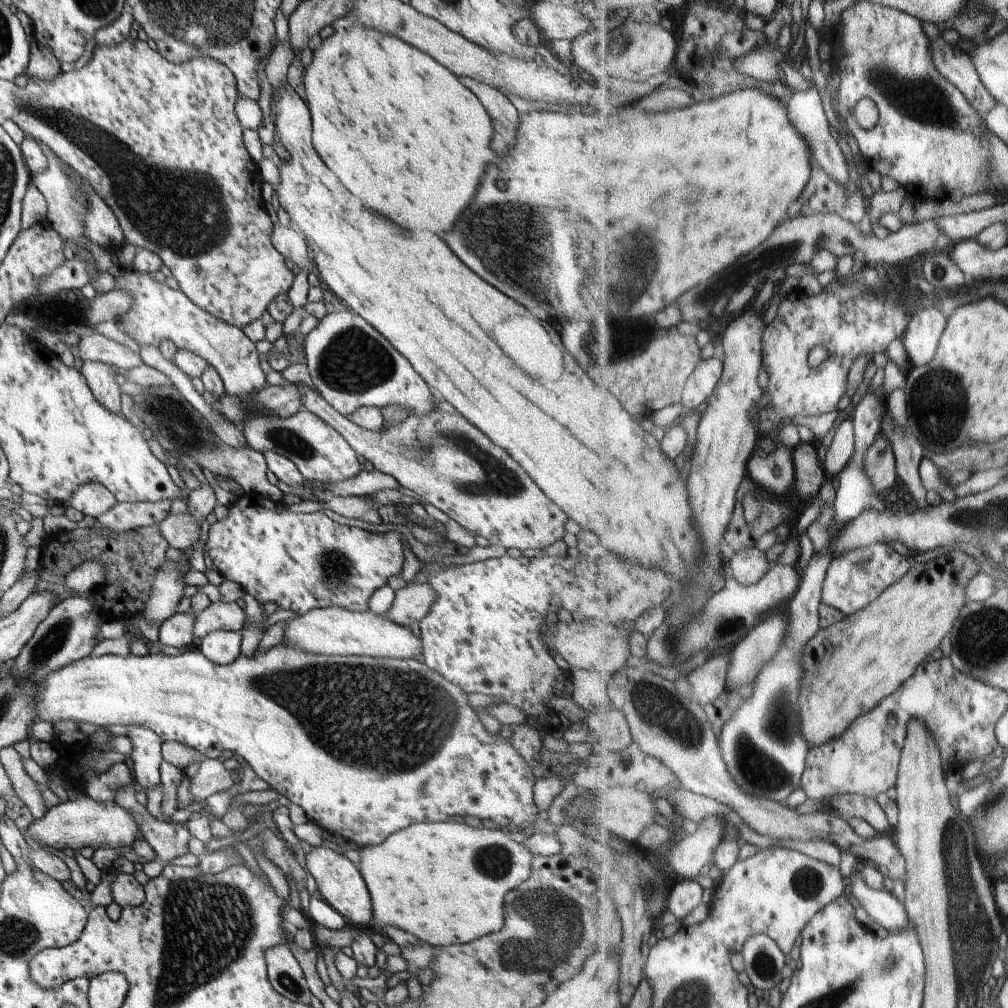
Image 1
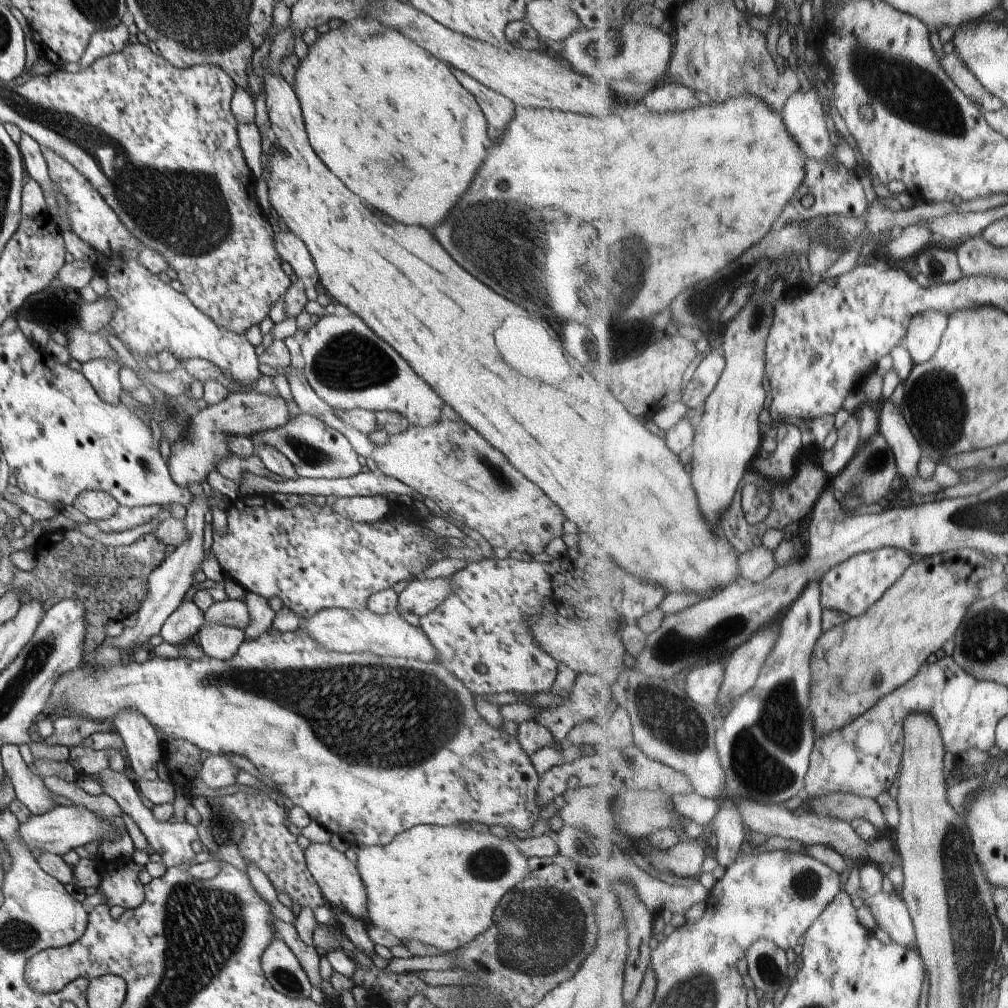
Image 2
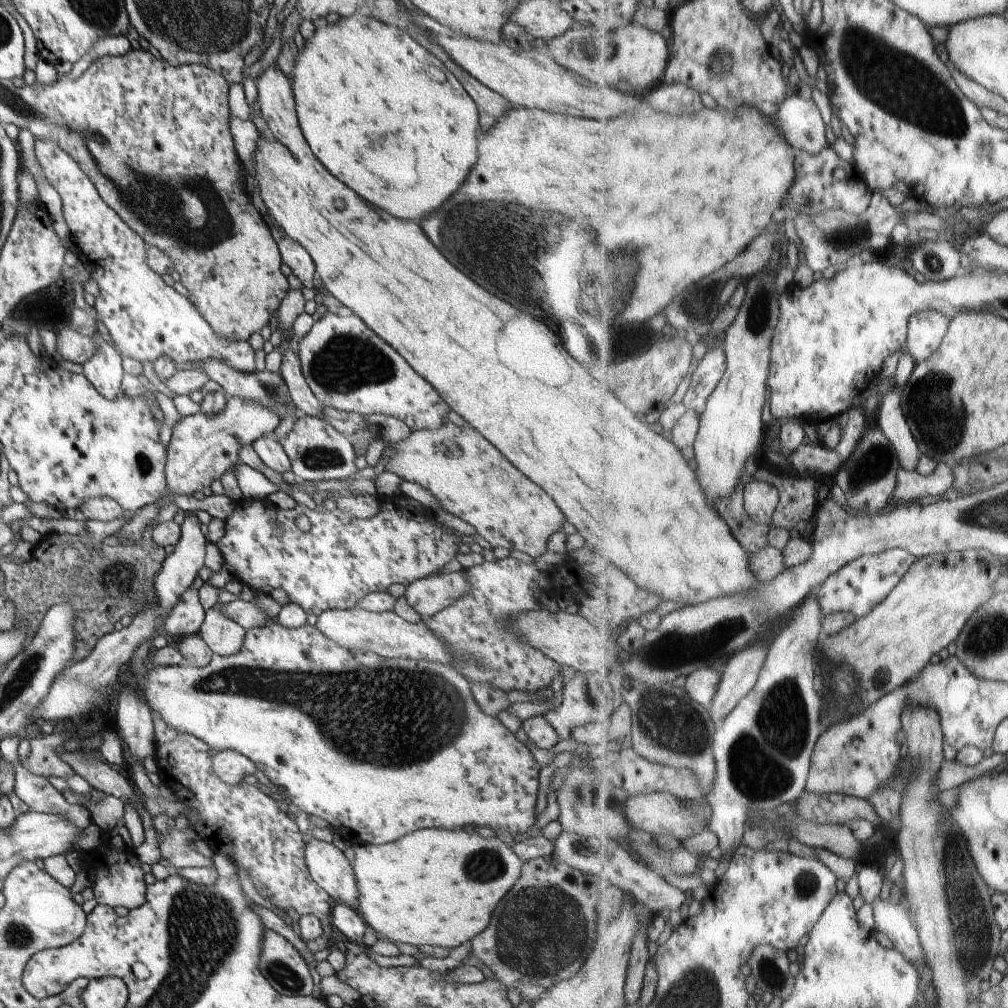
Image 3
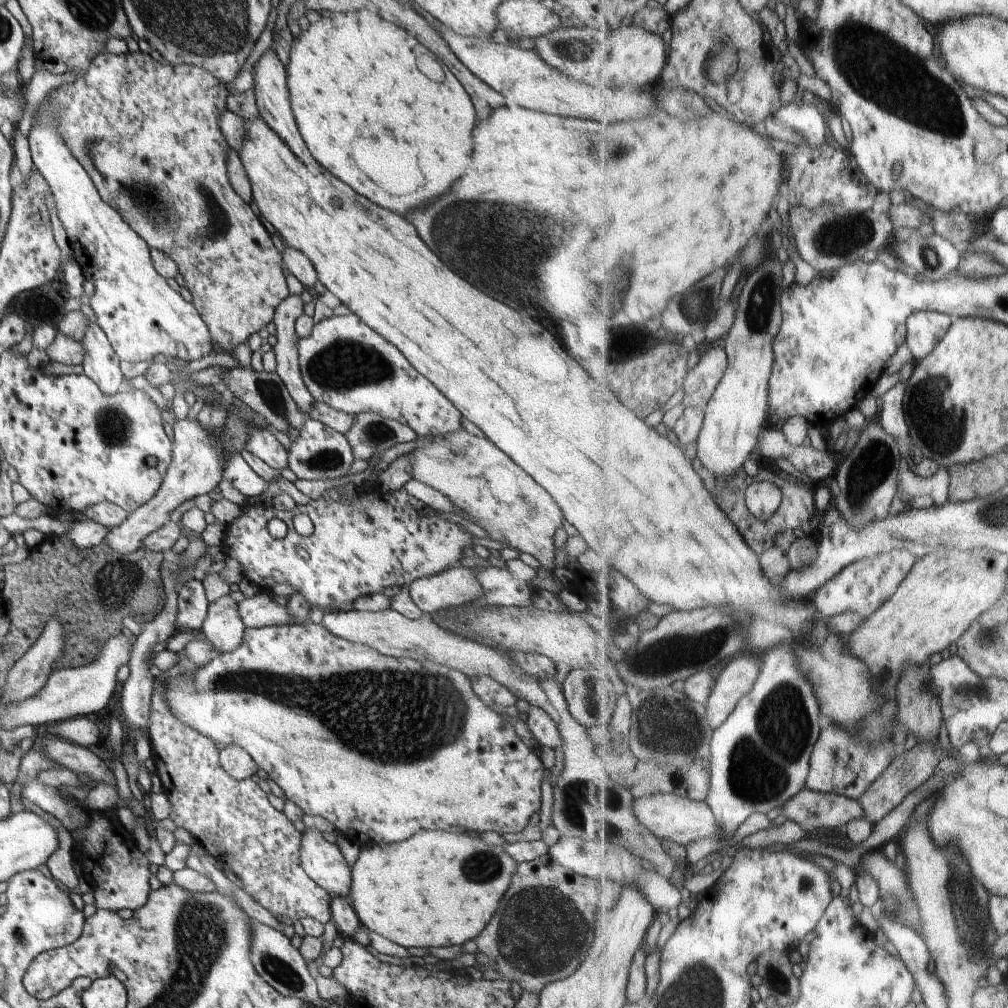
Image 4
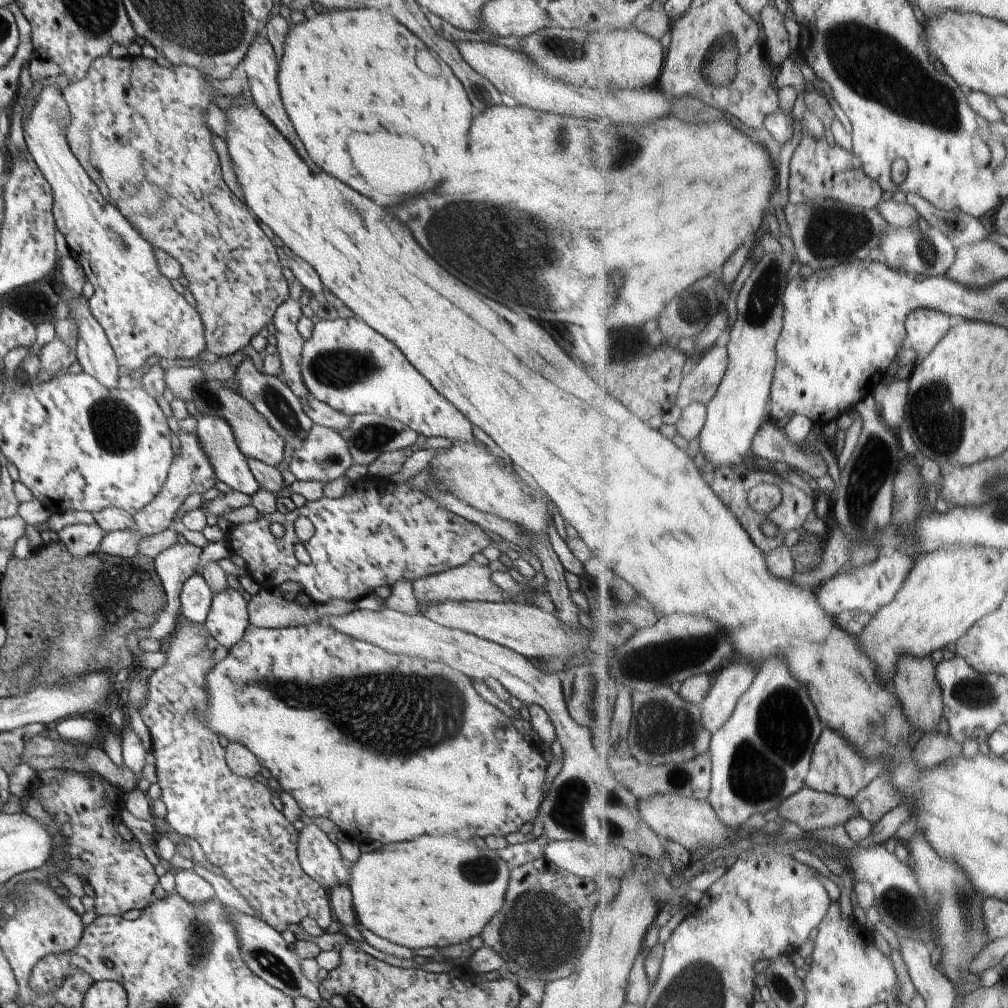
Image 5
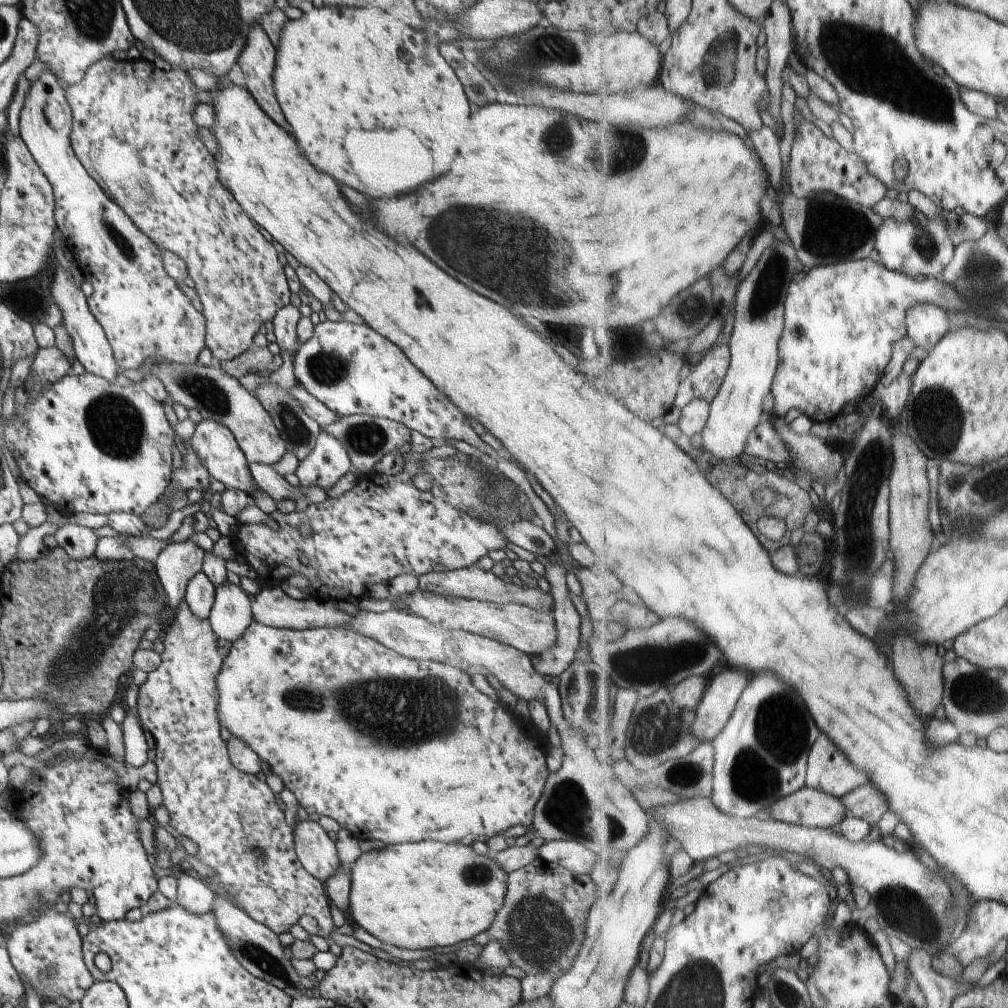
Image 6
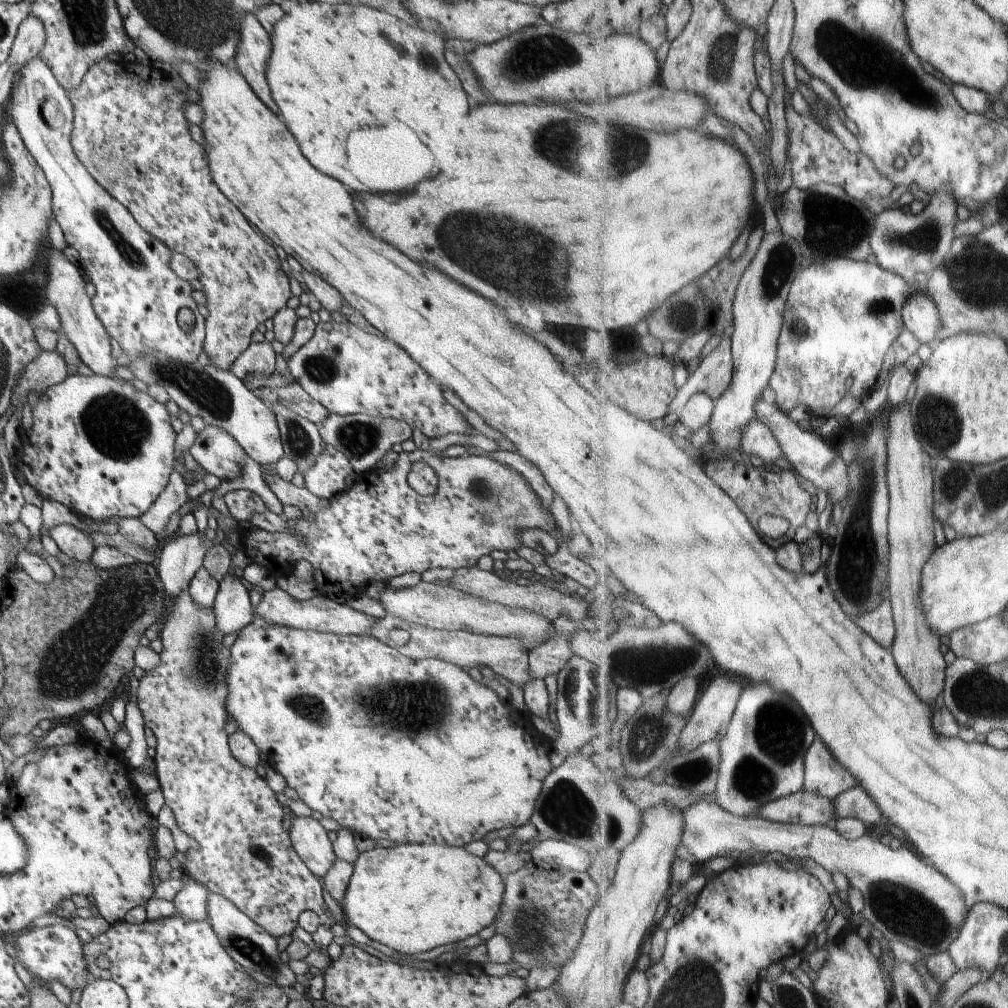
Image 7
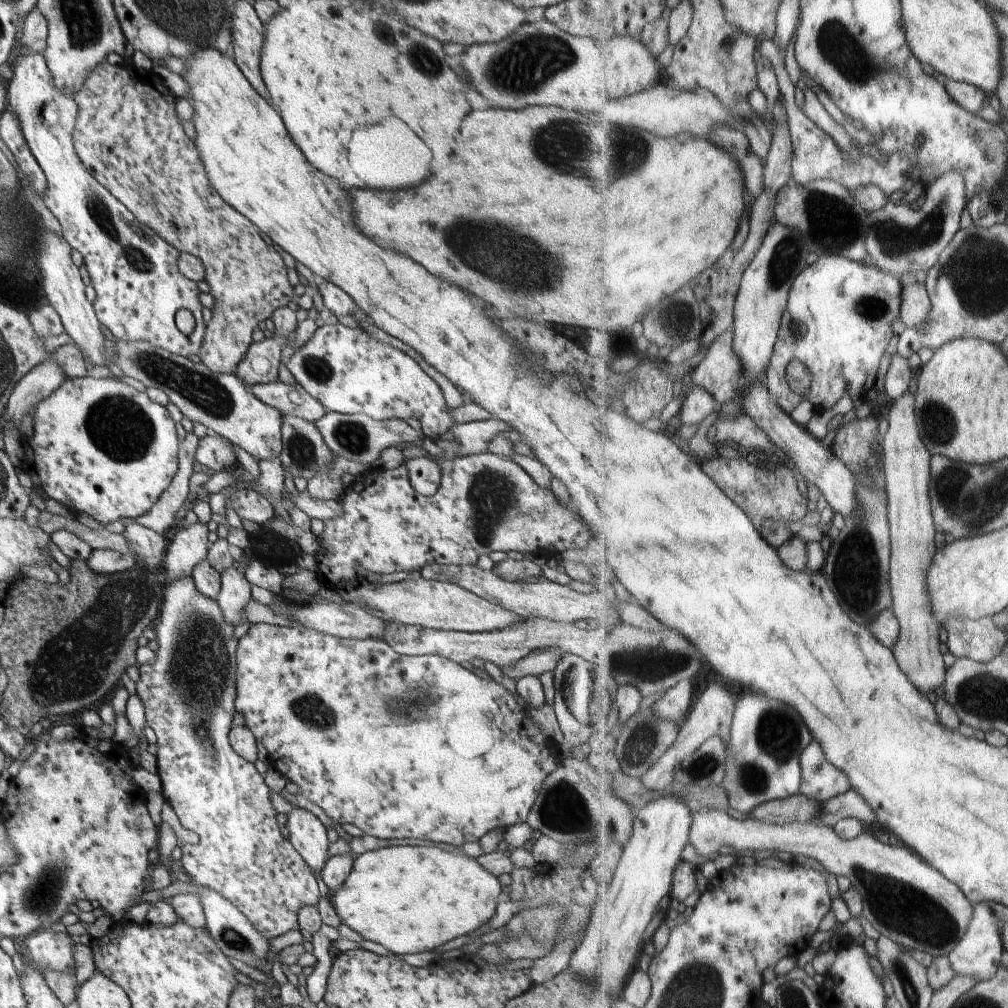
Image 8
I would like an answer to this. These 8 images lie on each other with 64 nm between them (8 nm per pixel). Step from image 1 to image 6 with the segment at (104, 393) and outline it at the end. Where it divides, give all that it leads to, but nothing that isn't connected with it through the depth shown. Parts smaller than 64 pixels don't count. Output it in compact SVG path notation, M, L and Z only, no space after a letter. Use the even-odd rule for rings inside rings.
M59 264L56 268L56 274L54 274L51 296L62 312L60 320L62 320L62 324L68 330L69 336L73 341L74 358L82 363L87 373L98 376L108 383L116 382L120 370L117 367L113 349L108 343L104 330L96 321L92 312L90 312L87 298L82 292L80 285L76 285L73 277L67 271L64 271Z

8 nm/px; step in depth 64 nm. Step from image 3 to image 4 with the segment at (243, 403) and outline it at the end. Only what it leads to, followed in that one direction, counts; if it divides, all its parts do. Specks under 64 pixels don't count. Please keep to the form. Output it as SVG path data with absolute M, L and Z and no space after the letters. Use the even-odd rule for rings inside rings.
M236 398L227 410L227 418L217 433L204 427L198 420L177 420L174 426L174 440L171 445L171 460L168 464L163 484L159 492L147 504L135 512L114 529L109 530L106 542L109 548L120 553L135 552L151 533L164 527L169 522L169 514L185 501L197 495L208 494L220 485L227 464L227 452L241 453L253 431L272 428L258 412Z

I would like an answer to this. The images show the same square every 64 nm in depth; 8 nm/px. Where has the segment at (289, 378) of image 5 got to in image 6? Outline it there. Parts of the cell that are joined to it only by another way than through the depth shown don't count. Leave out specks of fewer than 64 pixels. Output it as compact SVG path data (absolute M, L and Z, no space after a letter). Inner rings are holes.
M288 304L283 308L280 308L279 312L276 312L274 316L274 335L276 335L276 343L280 345L281 353L289 352L293 355L297 352L298 336L296 334L296 328L298 322L301 320L299 308Z

